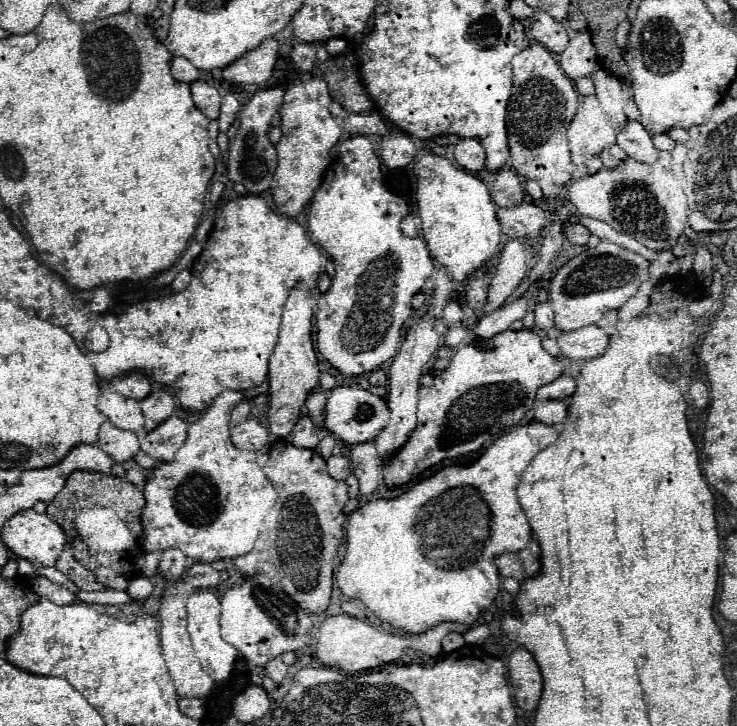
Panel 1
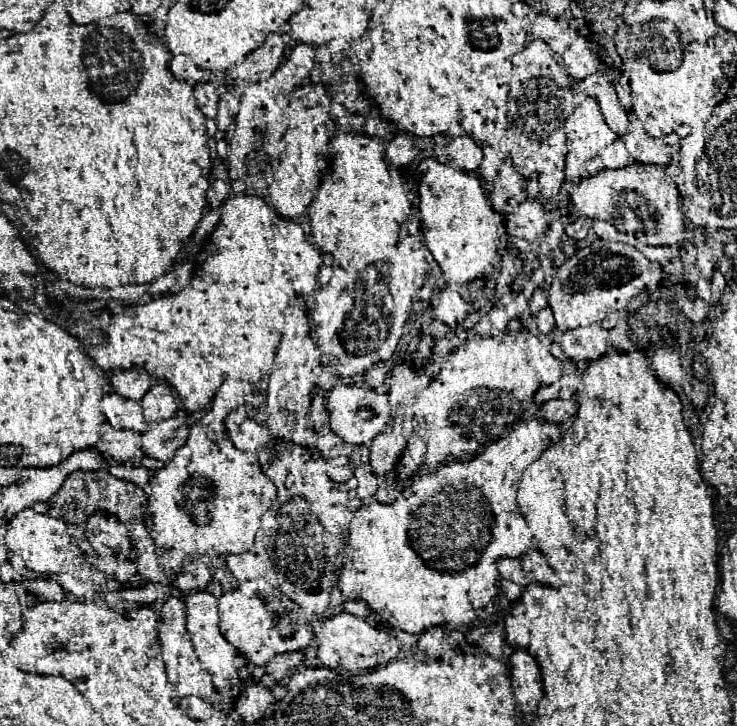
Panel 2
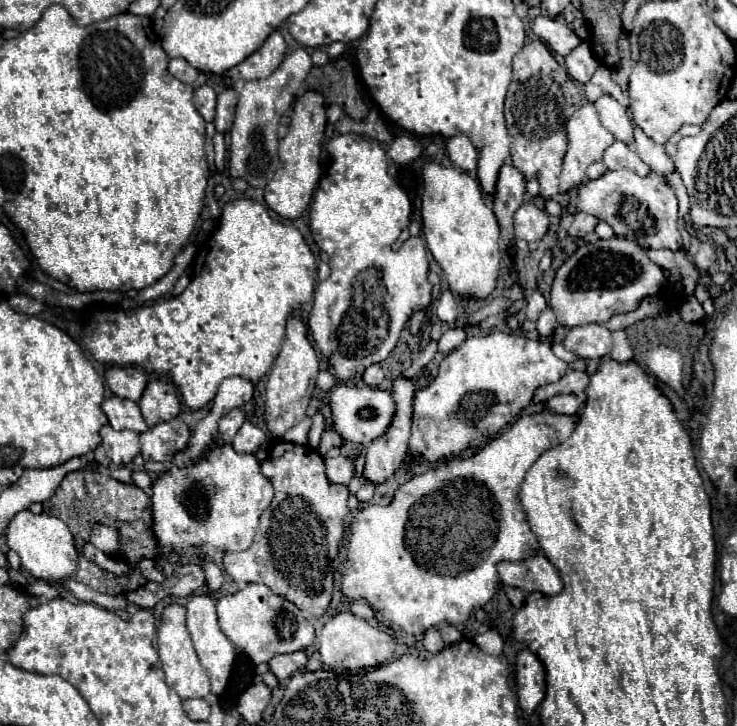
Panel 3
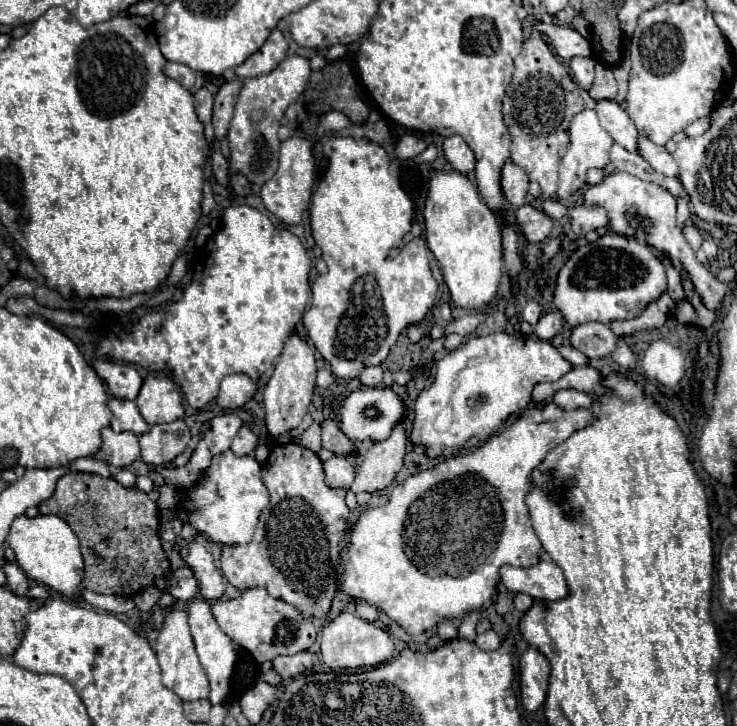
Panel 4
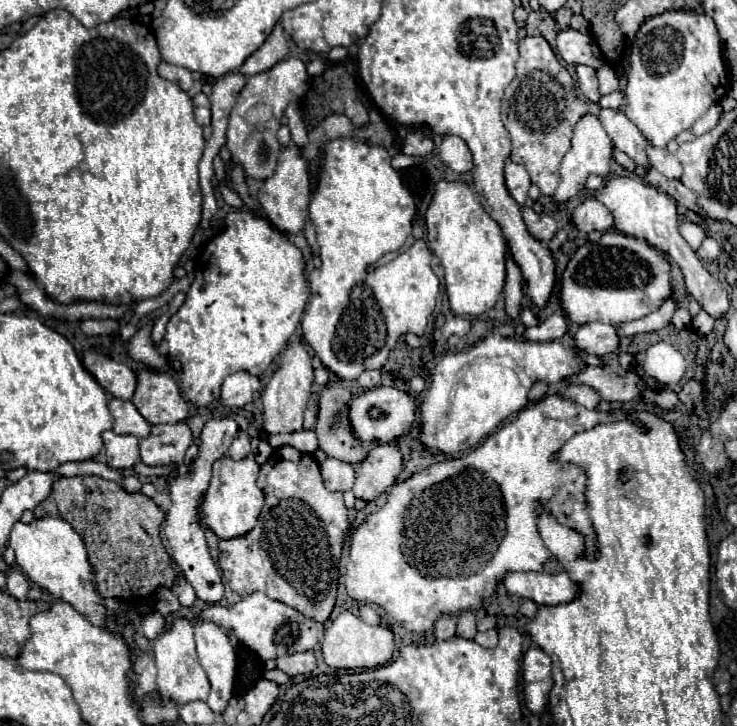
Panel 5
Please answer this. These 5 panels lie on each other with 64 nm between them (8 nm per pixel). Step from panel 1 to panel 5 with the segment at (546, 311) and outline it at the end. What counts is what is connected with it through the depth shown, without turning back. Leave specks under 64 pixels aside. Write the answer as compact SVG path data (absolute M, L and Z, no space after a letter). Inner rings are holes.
M552 314L544 322L540 322L538 326L528 328L526 338L528 340L538 340L538 342L550 342L550 340L556 340L556 338L564 336L566 330L568 330L566 318L562 314Z

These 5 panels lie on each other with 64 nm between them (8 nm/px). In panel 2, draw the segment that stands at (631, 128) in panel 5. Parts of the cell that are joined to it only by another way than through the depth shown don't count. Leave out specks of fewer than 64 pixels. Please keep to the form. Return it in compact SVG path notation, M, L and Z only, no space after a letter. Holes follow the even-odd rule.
M600 74L600 88L598 88L596 102L598 102L598 108L600 108L606 124L616 134L624 134L624 130L626 130L626 110L622 108L616 90L612 88L610 80L604 74Z

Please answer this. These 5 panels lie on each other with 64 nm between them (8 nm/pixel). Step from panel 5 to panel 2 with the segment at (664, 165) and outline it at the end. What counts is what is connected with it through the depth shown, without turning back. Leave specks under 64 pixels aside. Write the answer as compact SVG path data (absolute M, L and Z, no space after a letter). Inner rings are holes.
M634 114L628 116L628 132L624 132L620 138L626 152L632 156L632 162L638 164L666 162L666 154L662 152L658 140L648 136L648 132L644 132L644 126L640 124L640 120L636 120Z

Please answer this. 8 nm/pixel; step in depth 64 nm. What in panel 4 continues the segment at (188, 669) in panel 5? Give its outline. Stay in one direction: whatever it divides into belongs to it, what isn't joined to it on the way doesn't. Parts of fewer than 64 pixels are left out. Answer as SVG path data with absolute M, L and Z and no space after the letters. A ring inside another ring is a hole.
M170 610L164 618L164 626L156 638L154 644L154 652L158 656L160 668L162 668L162 682L166 688L174 690L182 700L200 700L200 698L208 698L210 686L208 686L208 678L206 672L202 670L196 650L194 650L194 642L188 630L188 614L186 610Z

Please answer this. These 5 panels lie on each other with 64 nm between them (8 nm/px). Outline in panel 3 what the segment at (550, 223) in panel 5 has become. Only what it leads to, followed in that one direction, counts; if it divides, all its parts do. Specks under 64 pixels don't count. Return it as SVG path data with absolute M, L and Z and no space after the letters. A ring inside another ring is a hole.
M524 202L514 214L514 234L526 242L540 240L548 230L548 214L532 202Z

